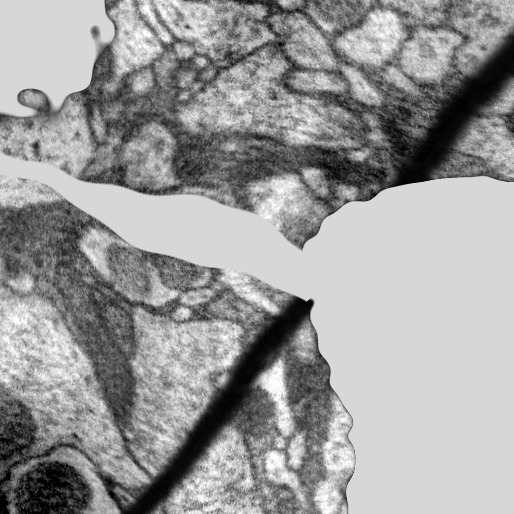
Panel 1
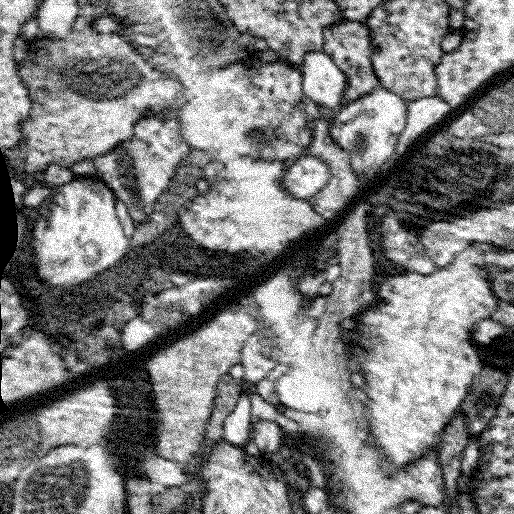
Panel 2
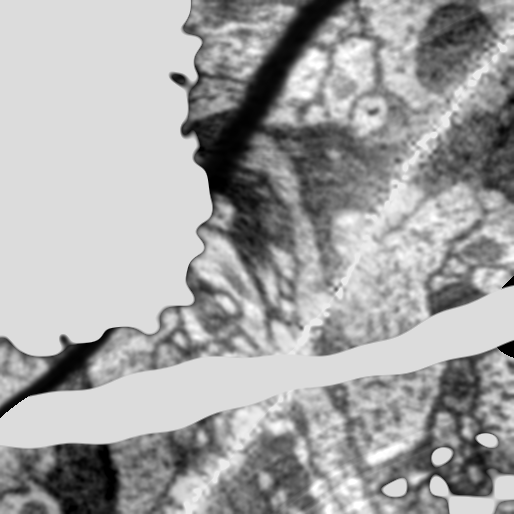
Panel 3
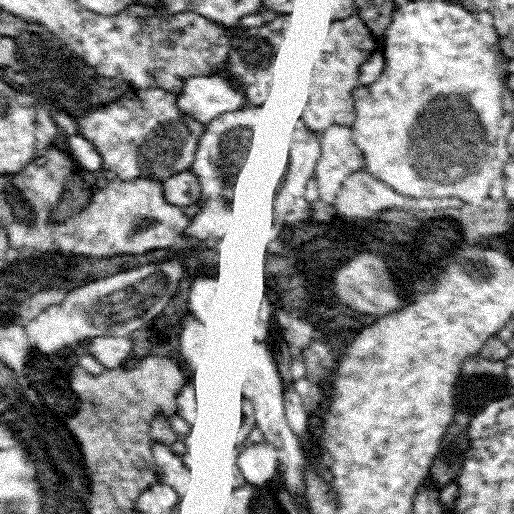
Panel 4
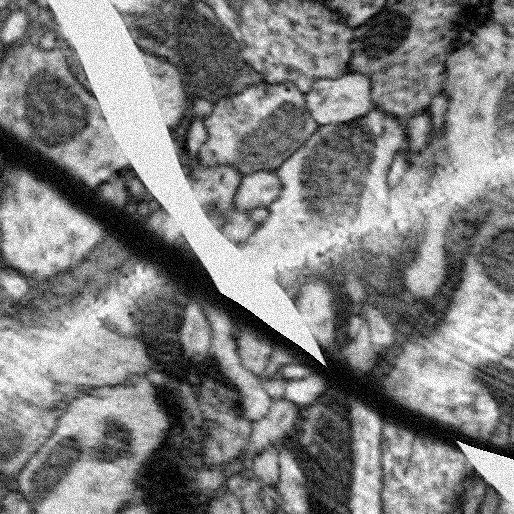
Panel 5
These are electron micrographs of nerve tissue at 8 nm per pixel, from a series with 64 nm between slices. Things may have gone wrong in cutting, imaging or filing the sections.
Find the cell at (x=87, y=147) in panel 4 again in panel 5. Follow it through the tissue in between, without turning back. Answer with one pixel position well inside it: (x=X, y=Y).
(x=196, y=136)

